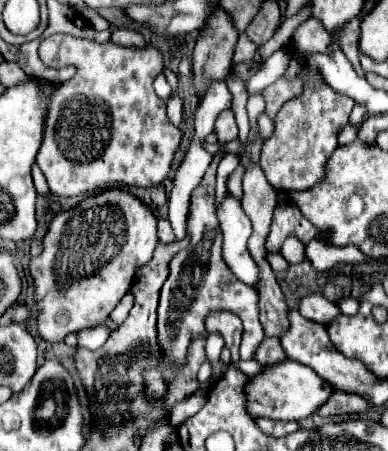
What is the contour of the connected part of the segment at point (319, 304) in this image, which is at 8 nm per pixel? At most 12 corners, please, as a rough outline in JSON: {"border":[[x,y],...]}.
{"border":[[311,292],[301,300],[301,316],[329,324],[341,314],[323,294]]}

